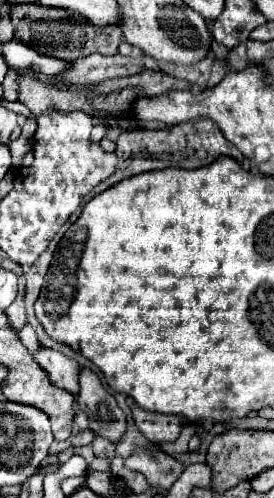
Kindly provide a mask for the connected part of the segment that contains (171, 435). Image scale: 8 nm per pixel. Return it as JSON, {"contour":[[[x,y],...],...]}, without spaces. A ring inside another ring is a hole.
{"contour":[[[133,405],[131,411],[133,411],[133,421],[135,421],[137,429],[151,443],[167,443],[167,441],[175,441],[177,439],[179,431],[181,431],[183,417],[145,411],[145,409],[137,407],[137,405]]]}

